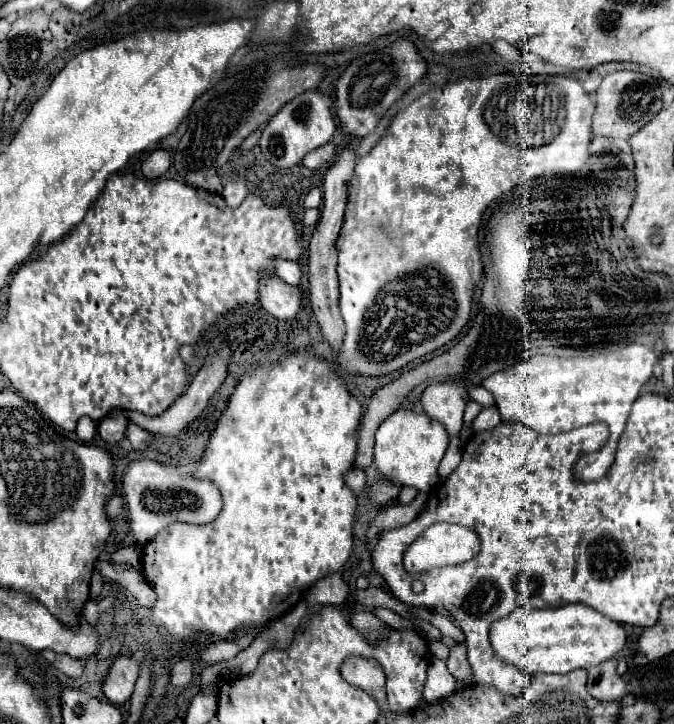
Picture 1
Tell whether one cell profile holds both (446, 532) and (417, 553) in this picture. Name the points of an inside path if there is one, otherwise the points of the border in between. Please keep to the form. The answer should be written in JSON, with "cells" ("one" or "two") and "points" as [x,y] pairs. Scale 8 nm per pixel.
{"cells":"one","points":[[432,545]]}

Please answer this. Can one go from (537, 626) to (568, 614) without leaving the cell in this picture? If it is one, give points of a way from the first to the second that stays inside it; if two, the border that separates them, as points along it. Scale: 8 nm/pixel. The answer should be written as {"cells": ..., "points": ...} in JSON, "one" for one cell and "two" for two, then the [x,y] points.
{"cells":"one","points":[[537,625]]}

